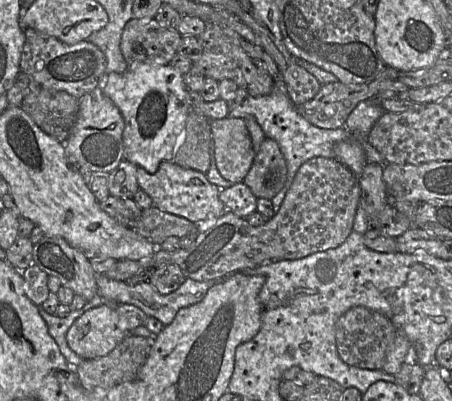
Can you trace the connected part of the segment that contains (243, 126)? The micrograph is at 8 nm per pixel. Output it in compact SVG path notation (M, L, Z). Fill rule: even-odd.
M228 116L210 120L212 156L219 173L232 183L240 183L247 175L255 150L246 120Z

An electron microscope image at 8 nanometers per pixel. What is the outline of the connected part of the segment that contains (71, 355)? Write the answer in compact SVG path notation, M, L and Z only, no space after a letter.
M39 307L39 312L47 324L49 334L55 340L61 353L64 355L67 361L77 366L82 360L85 360L70 349L66 339L67 331L75 322L75 320L84 313L84 310L73 310L65 317L58 317L55 314L49 314L41 307Z

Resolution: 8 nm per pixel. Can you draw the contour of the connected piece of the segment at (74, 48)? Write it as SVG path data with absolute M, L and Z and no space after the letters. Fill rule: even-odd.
M24 28L25 43L20 58L20 71L31 75L42 88L66 91L80 99L97 87L106 77L103 52L89 40L66 44L35 28Z

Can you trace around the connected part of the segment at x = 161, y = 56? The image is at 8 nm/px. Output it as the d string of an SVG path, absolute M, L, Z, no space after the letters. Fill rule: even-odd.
M133 18L125 25L120 49L129 65L168 65L178 52L182 36L177 30L158 24L155 19Z

